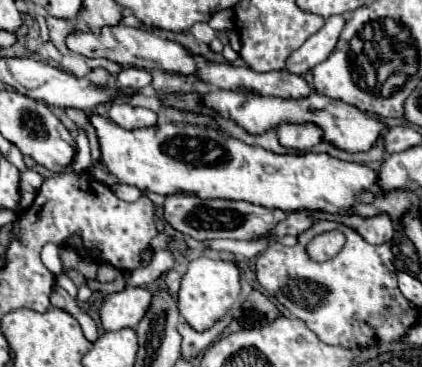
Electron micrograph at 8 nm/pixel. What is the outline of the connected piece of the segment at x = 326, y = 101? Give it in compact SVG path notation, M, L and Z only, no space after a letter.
M210 91L202 95L202 101L216 109L222 115L230 115L240 127L244 127L248 133L264 133L270 127L278 127L284 121L290 123L316 123L324 129L324 139L332 145L356 153L356 151L368 151L374 141L380 137L384 125L378 123L374 117L362 113L360 109L342 103L338 99L330 99L318 93L308 95L306 99L280 99L280 97L262 97L254 93L236 93L236 91Z

